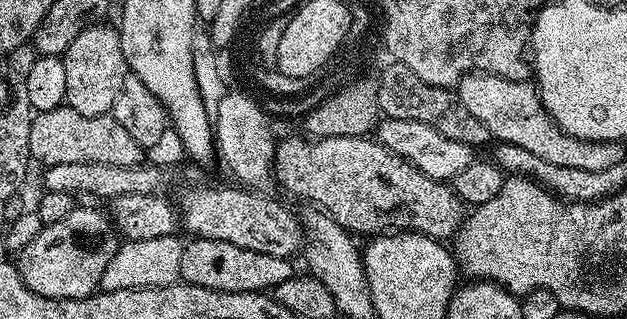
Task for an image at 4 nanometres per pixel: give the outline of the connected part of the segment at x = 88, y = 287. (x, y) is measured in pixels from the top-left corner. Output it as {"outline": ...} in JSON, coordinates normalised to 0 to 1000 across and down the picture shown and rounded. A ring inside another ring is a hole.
{"outline":[[[121,649],[97,699],[70,705],[69,721],[40,777],[29,784],[27,840],[33,875],[53,912],[78,937],[129,937],[147,928],[161,897],[161,862],[174,812],[190,781],[191,734],[169,665]]]}

